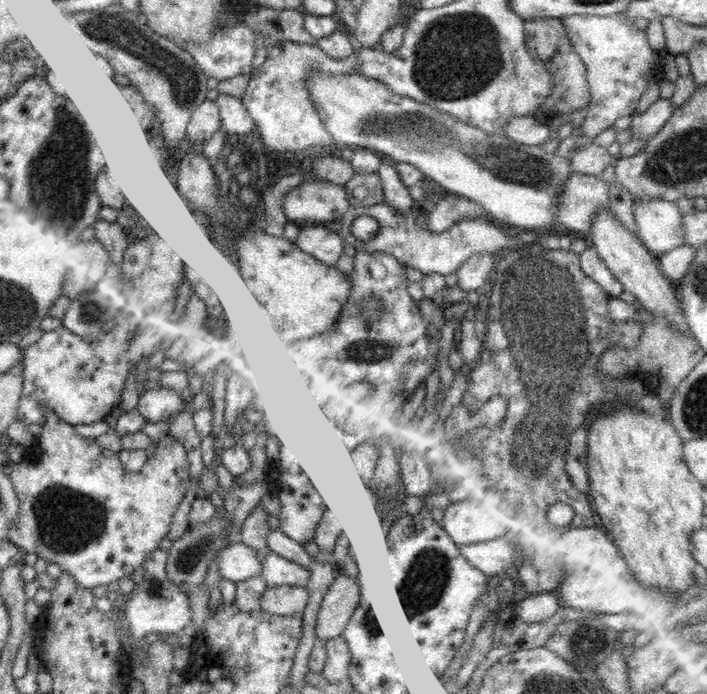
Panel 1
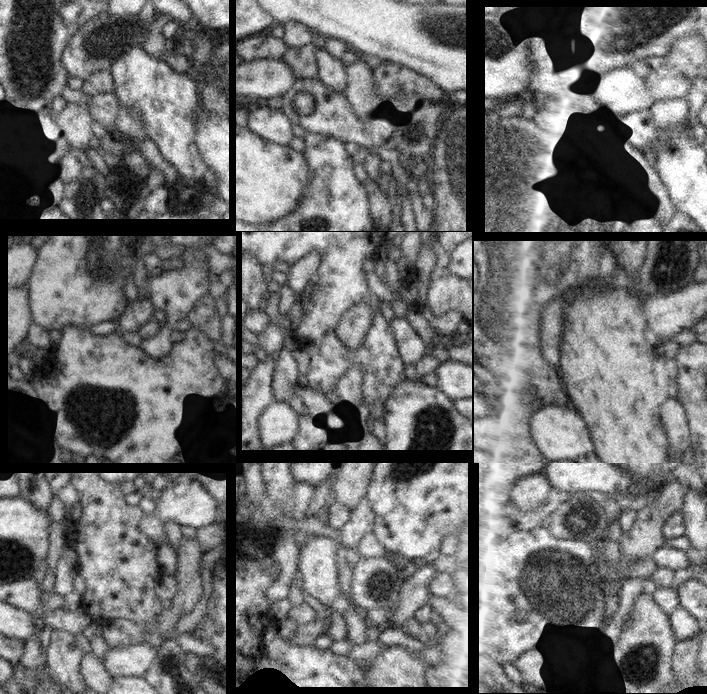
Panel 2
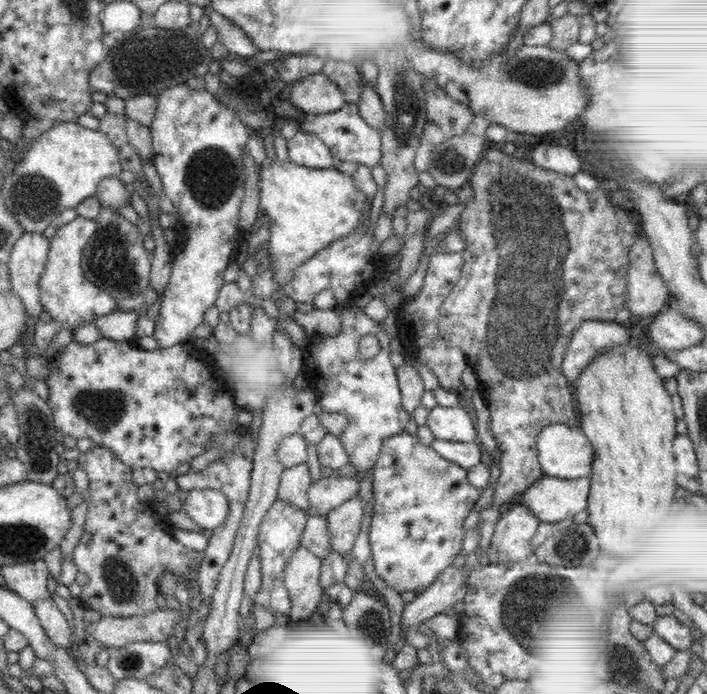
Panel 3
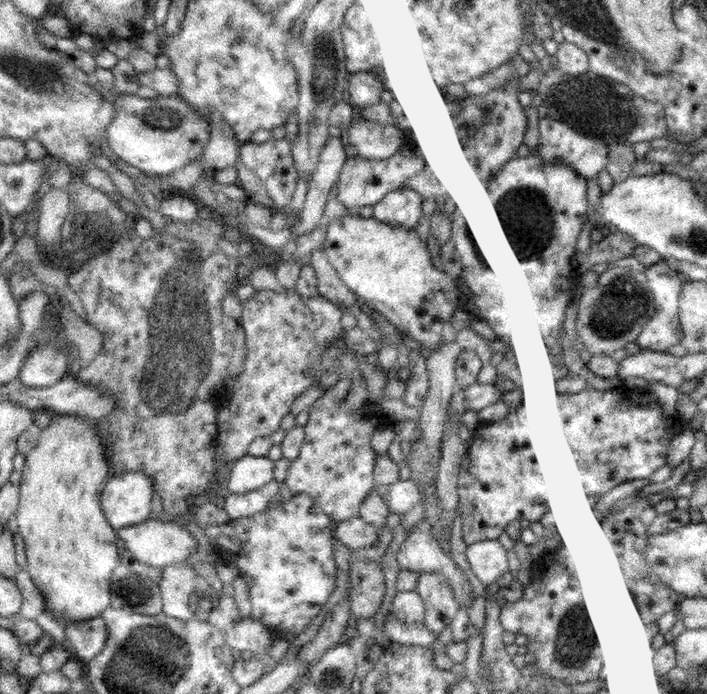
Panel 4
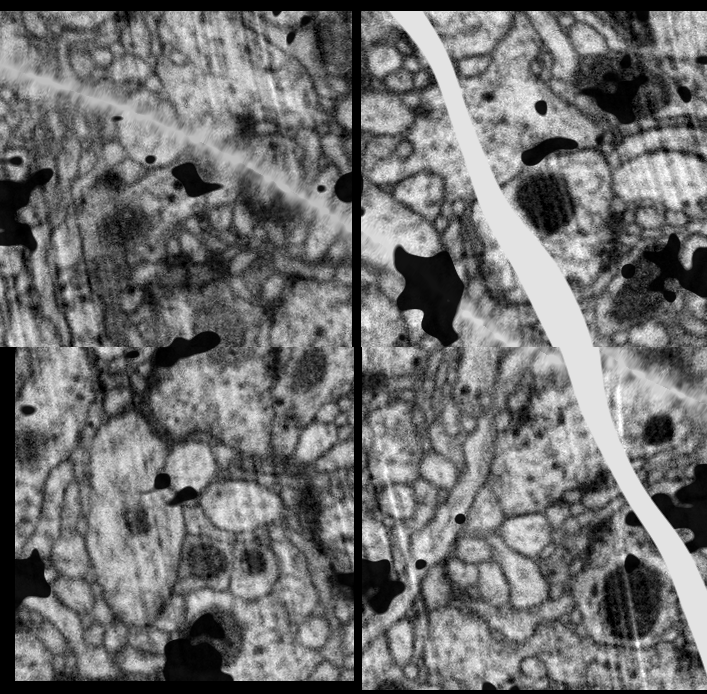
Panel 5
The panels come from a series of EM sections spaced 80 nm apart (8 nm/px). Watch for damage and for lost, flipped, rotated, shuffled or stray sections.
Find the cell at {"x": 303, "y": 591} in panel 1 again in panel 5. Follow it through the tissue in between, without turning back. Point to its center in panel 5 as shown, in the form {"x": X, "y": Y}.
{"x": 398, "y": 502}

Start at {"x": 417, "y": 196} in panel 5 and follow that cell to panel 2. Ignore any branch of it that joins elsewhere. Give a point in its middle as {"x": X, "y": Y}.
{"x": 272, "y": 125}

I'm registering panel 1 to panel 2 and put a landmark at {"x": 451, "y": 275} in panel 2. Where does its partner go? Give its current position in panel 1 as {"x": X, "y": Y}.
{"x": 476, "y": 427}

